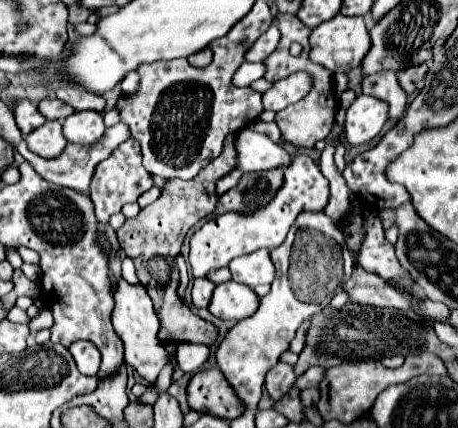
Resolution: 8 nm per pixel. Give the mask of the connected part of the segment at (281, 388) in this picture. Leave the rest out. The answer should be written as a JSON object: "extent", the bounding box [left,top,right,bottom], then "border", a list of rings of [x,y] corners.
{"extent":[265,361,295,401],"border":[[[279,361],[275,367],[271,367],[265,377],[265,387],[273,401],[279,401],[287,391],[291,391],[293,383],[295,383],[293,367],[283,361]]]}

